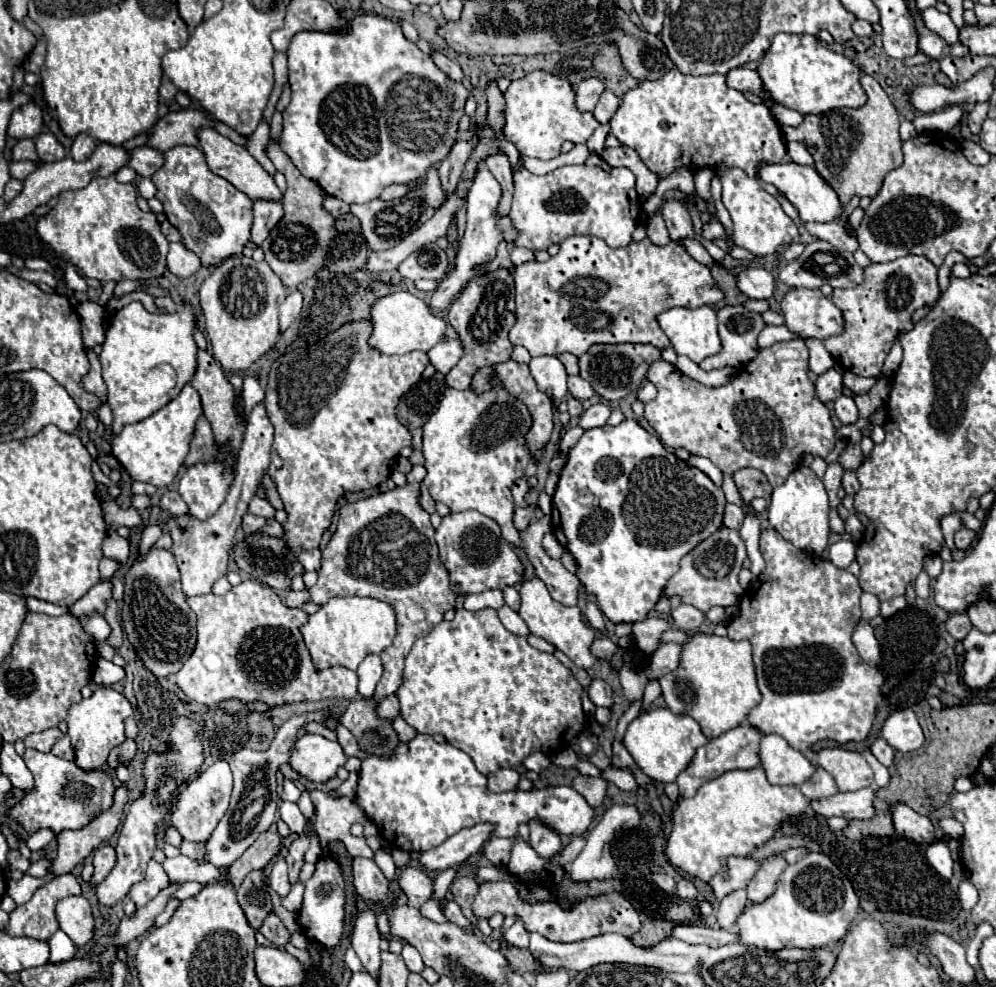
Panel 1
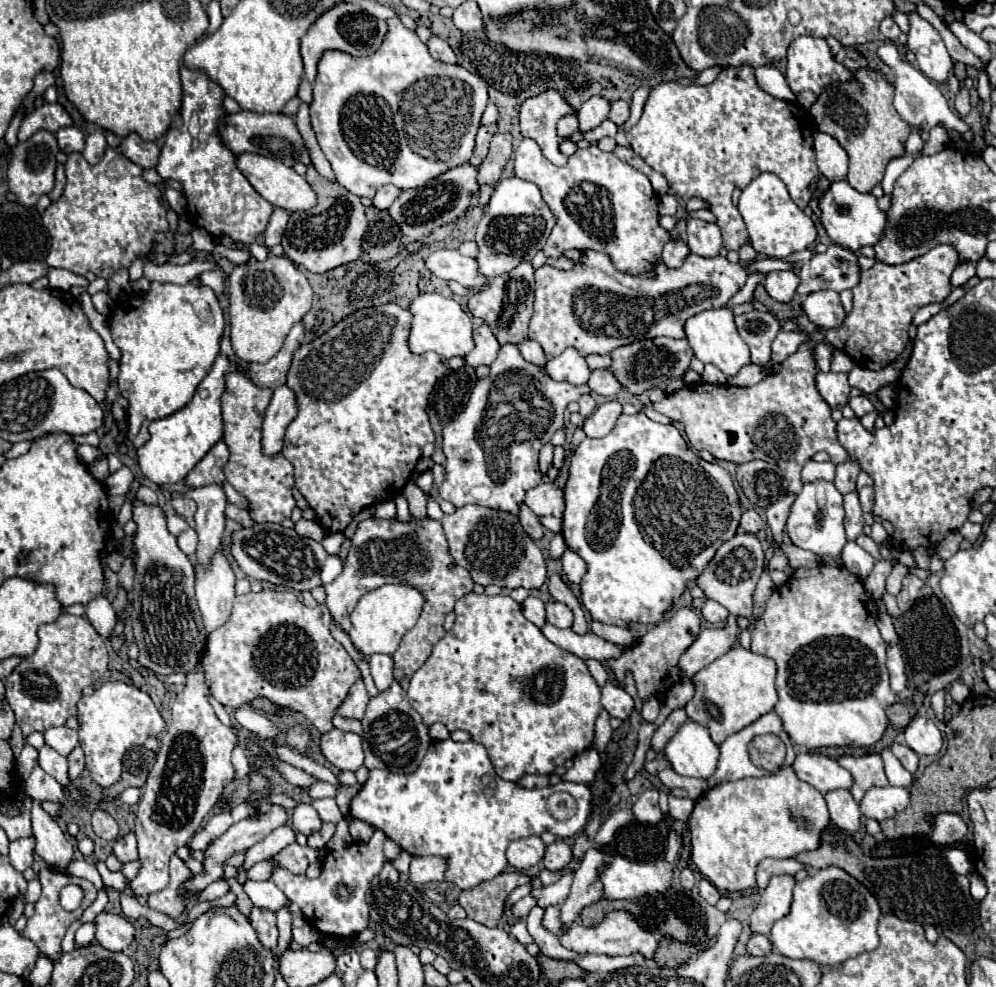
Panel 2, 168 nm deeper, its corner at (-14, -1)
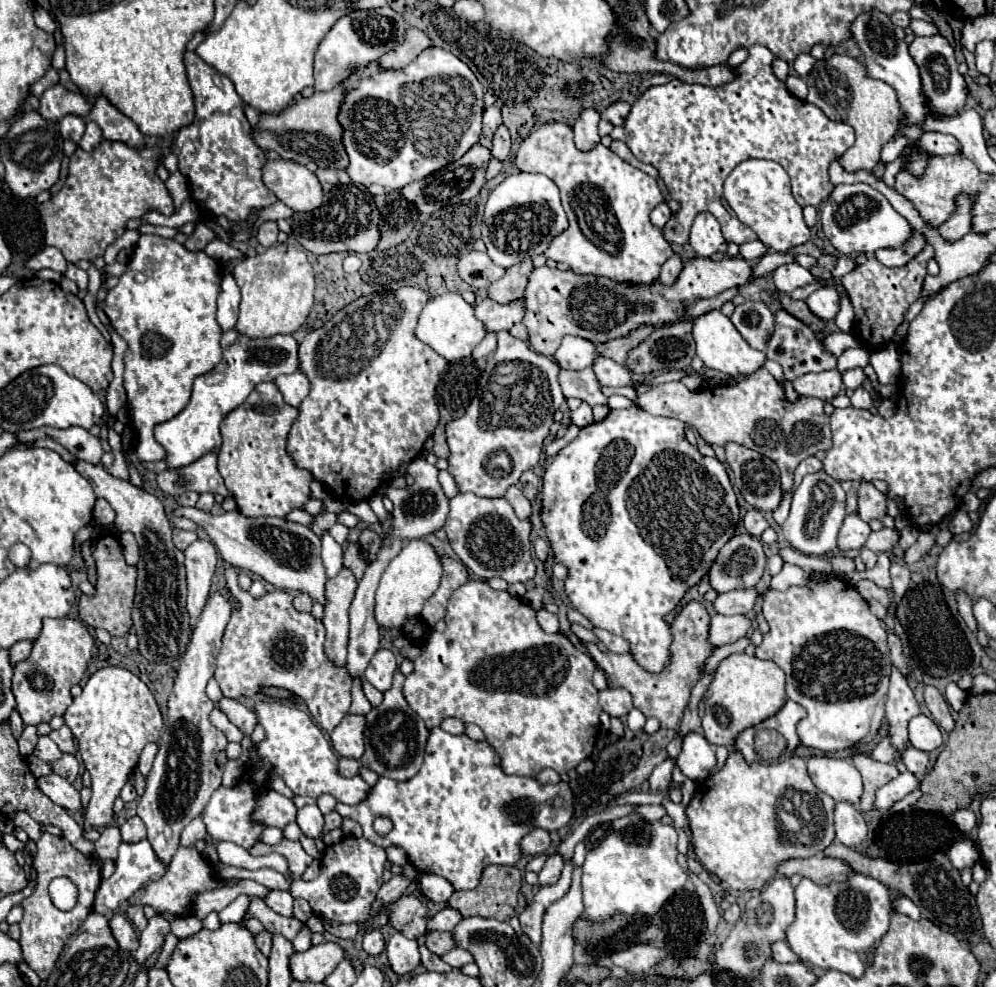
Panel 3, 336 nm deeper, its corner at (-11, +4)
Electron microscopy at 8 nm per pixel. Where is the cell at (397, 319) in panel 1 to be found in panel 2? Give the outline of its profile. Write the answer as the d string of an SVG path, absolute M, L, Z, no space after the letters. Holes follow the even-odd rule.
M420 294L418 298L412 300L410 312L414 314L412 318L412 332L410 332L410 350L416 354L422 352L436 352L444 356L446 360L454 356L466 356L474 348L474 338L472 338L472 316L462 310L462 306L452 300L444 298L440 294Z

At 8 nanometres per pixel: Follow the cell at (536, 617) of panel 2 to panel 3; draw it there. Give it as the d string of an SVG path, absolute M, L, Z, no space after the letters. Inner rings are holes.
M545 607L539 609L539 611L535 611L535 615L537 615L537 623L541 625L543 631L547 631L547 633L557 633L559 631L557 617L553 613L549 613Z

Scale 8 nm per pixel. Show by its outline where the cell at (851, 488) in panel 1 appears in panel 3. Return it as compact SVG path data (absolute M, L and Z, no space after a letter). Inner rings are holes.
M861 483L859 487L859 517L863 521L883 519L887 511L887 499L871 483Z

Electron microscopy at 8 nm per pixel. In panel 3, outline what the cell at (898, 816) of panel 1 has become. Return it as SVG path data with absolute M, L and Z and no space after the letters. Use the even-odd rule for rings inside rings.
M959 809L959 811L953 813L953 823L957 825L959 831L963 831L963 833L969 835L969 831L971 831L971 829L975 827L975 823L977 823L977 817L975 817L969 809Z

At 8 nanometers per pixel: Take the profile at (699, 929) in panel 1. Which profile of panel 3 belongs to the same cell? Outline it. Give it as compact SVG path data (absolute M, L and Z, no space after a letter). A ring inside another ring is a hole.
M777 941L771 945L771 953L773 959L779 963L789 963L789 961L799 961L799 957L789 949L789 945L785 941Z

